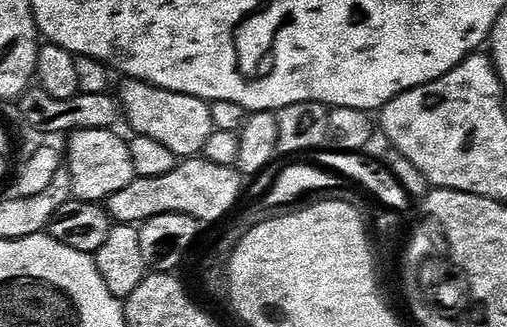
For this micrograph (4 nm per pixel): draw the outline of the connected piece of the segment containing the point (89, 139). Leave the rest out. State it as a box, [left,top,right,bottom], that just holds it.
[66,129,137,202]

